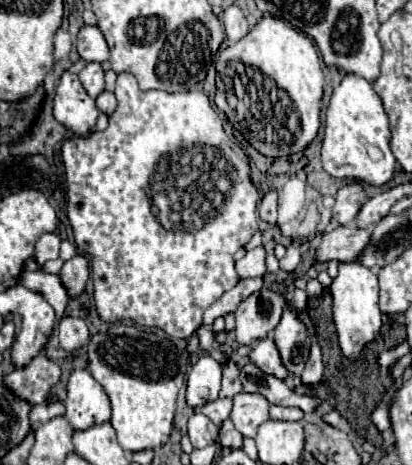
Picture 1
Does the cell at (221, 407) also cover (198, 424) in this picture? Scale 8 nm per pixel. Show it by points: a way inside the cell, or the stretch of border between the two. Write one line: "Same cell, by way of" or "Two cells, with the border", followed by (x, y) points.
Two cells, with the border (196, 411), (209, 417), (219, 427)

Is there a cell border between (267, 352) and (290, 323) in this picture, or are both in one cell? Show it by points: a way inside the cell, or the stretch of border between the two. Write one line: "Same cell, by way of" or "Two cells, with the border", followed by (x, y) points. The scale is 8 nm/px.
Two cells, with the border (271, 334), (273, 336), (275, 345), (279, 350), (281, 361), (283, 362), (285, 369), (287, 369), (287, 371), (290, 373), (291, 378)

